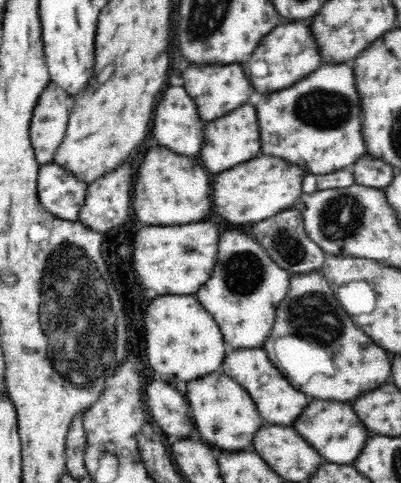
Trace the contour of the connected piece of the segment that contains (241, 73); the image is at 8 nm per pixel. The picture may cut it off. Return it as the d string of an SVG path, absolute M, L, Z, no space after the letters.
M243 63L233 64L190 64L184 72L184 88L192 94L200 116L204 120L214 120L224 116L230 110L234 111L244 104L253 103L256 97L254 83L248 78L247 71L242 66Z

